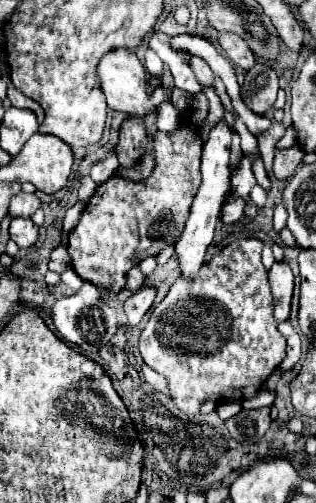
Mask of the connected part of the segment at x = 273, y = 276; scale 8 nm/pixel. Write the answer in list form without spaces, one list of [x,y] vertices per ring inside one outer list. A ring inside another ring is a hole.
[[[275,263],[269,271],[269,287],[273,295],[273,317],[275,321],[287,321],[293,297],[293,273],[289,265]]]

